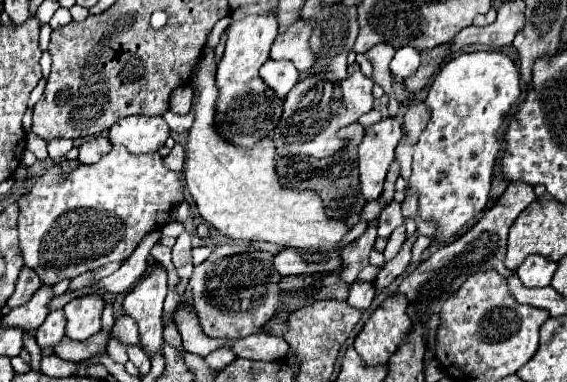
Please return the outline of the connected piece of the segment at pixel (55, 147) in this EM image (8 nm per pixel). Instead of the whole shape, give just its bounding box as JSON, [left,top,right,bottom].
[49,138,73,162]

